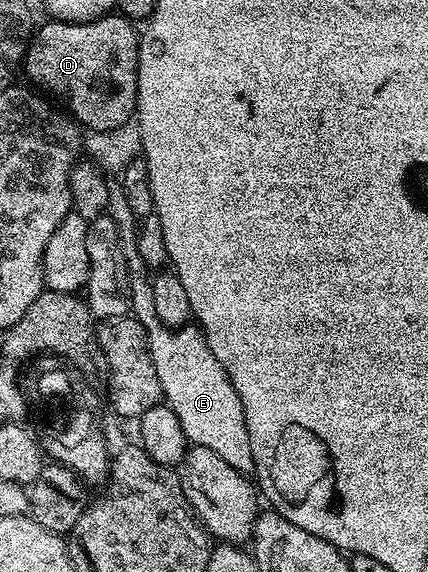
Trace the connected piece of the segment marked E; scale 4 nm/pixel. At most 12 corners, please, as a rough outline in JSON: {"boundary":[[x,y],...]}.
{"boundary":[[120,178],[107,214],[129,263],[131,314],[192,446],[252,472],[239,393],[200,330],[164,327]]}

